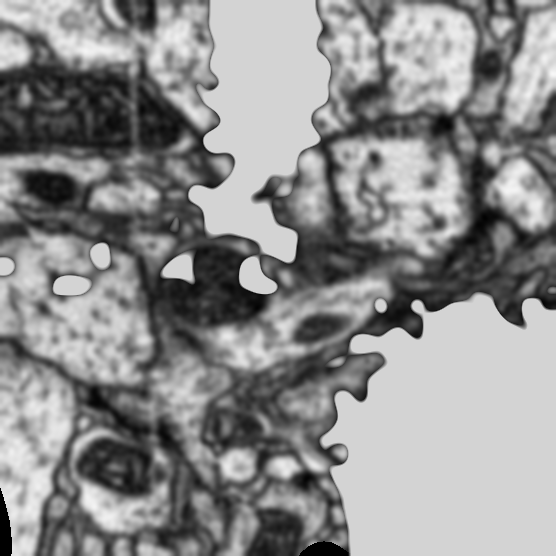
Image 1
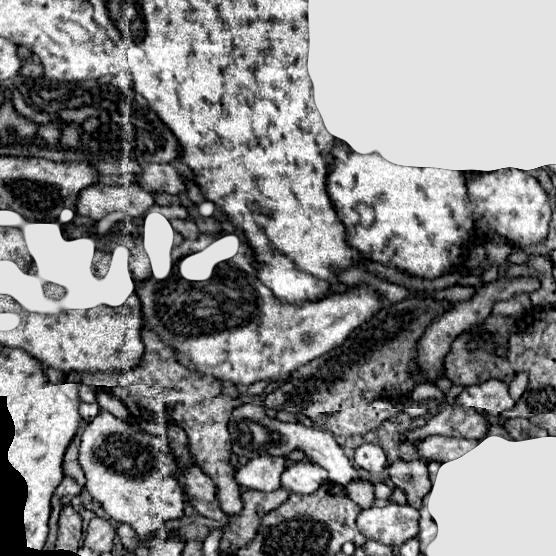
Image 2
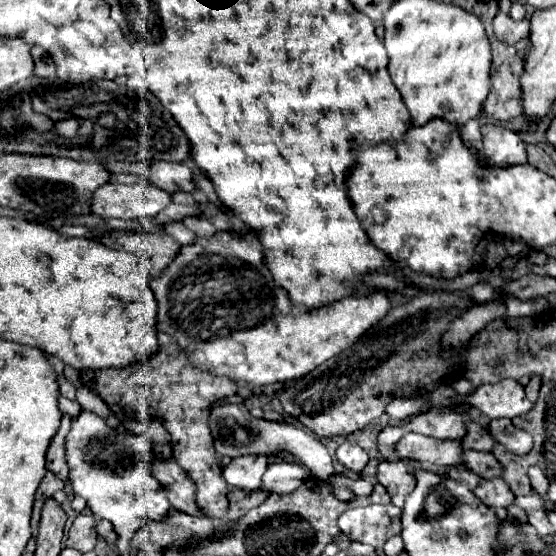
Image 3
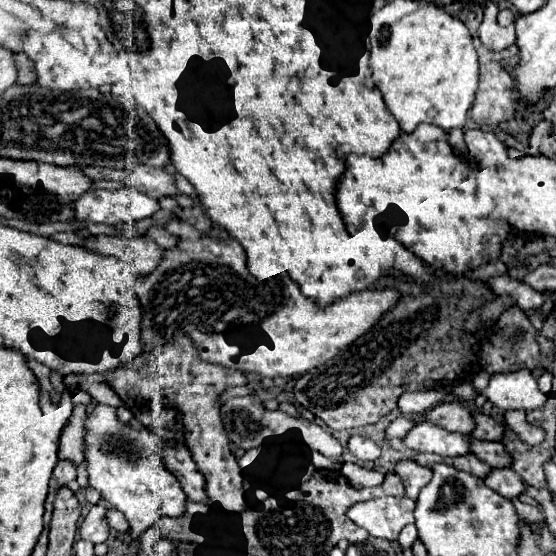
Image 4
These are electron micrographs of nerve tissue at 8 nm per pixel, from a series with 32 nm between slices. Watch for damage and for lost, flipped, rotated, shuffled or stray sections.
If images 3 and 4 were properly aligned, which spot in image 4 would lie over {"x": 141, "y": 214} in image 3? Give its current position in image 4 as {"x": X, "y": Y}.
{"x": 127, "y": 222}

